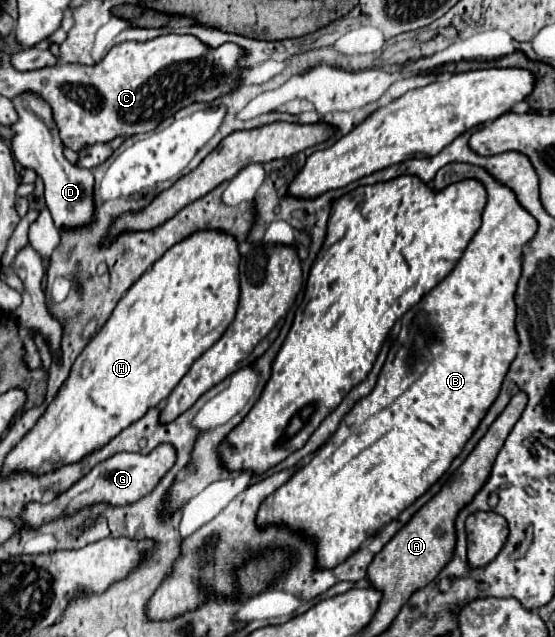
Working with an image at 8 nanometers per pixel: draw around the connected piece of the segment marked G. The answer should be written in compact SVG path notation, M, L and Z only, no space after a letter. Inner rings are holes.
M165 443L155 447L149 455L117 453L111 459L99 463L89 475L79 479L69 491L65 491L63 495L59 495L51 503L29 503L21 517L23 517L25 525L35 529L45 521L53 521L61 515L73 515L81 507L87 507L87 505L93 505L93 503L101 503L101 501L111 503L111 505L135 503L141 497L145 497L147 493L153 491L153 487L161 481L161 477L171 469L173 463L175 463L175 449L171 445L165 445Z

